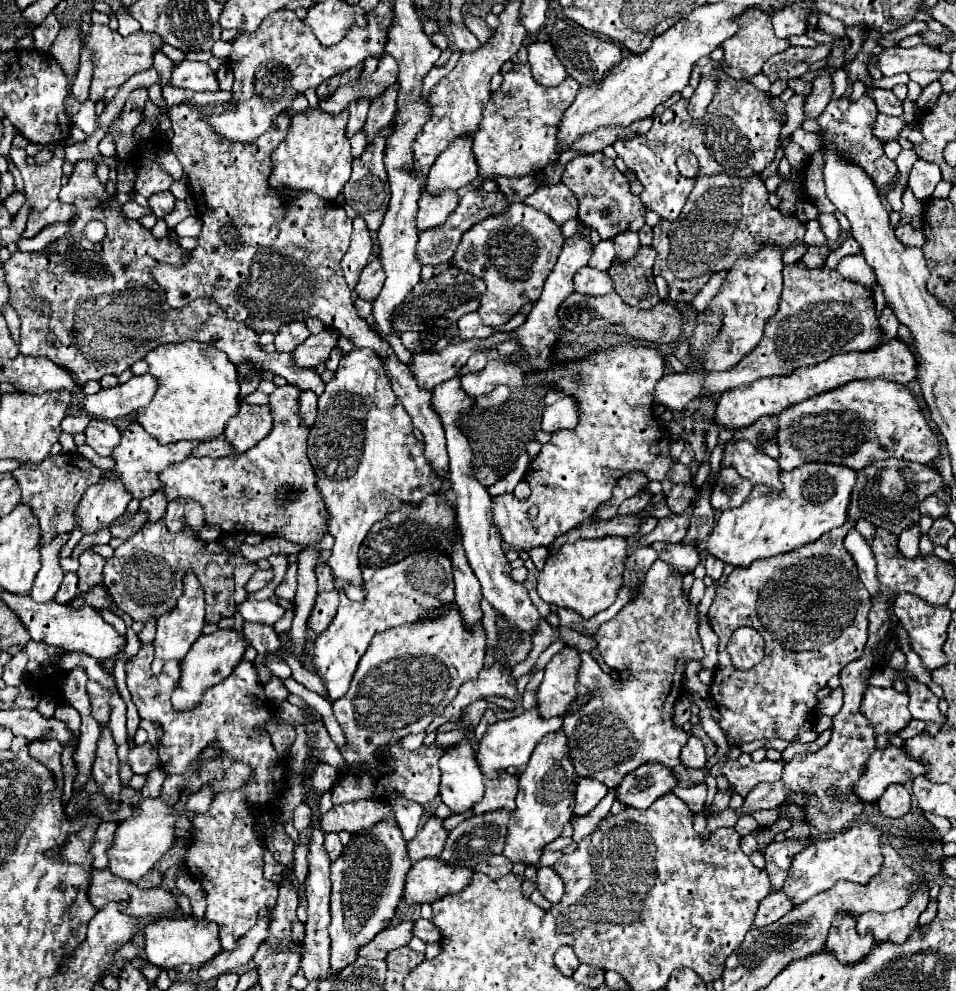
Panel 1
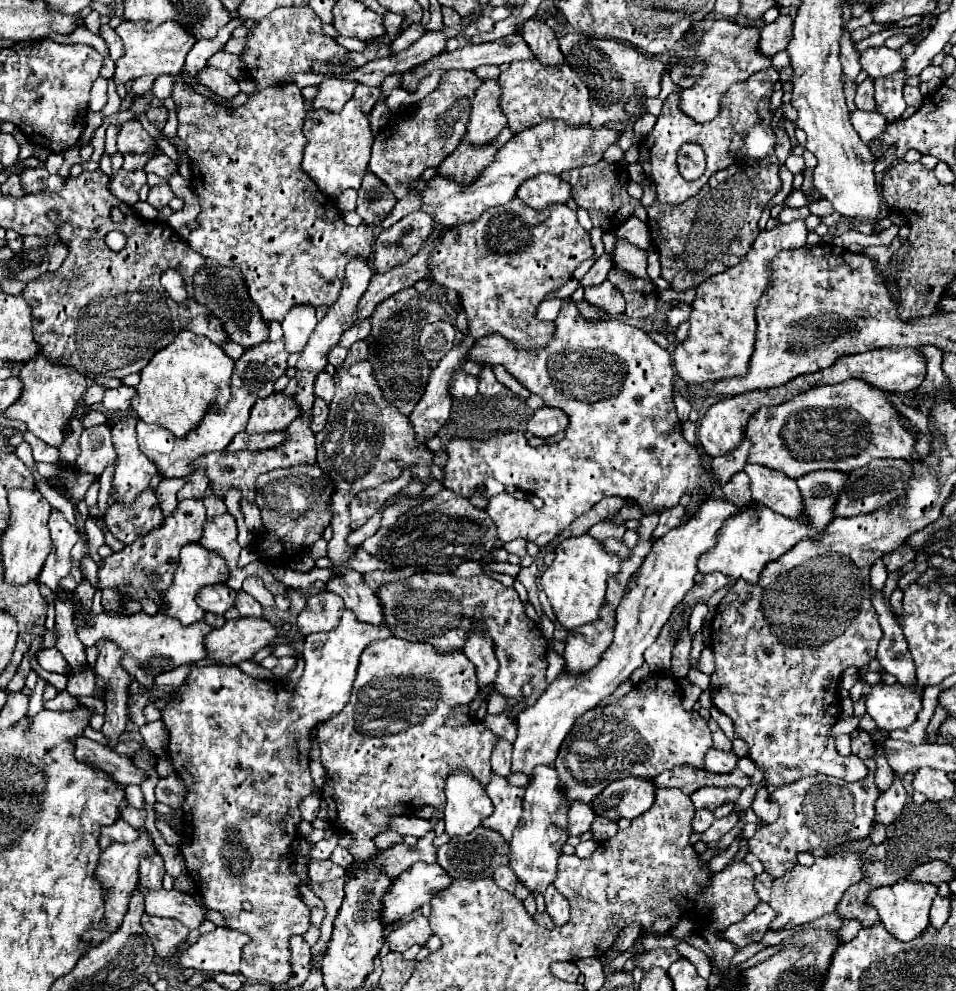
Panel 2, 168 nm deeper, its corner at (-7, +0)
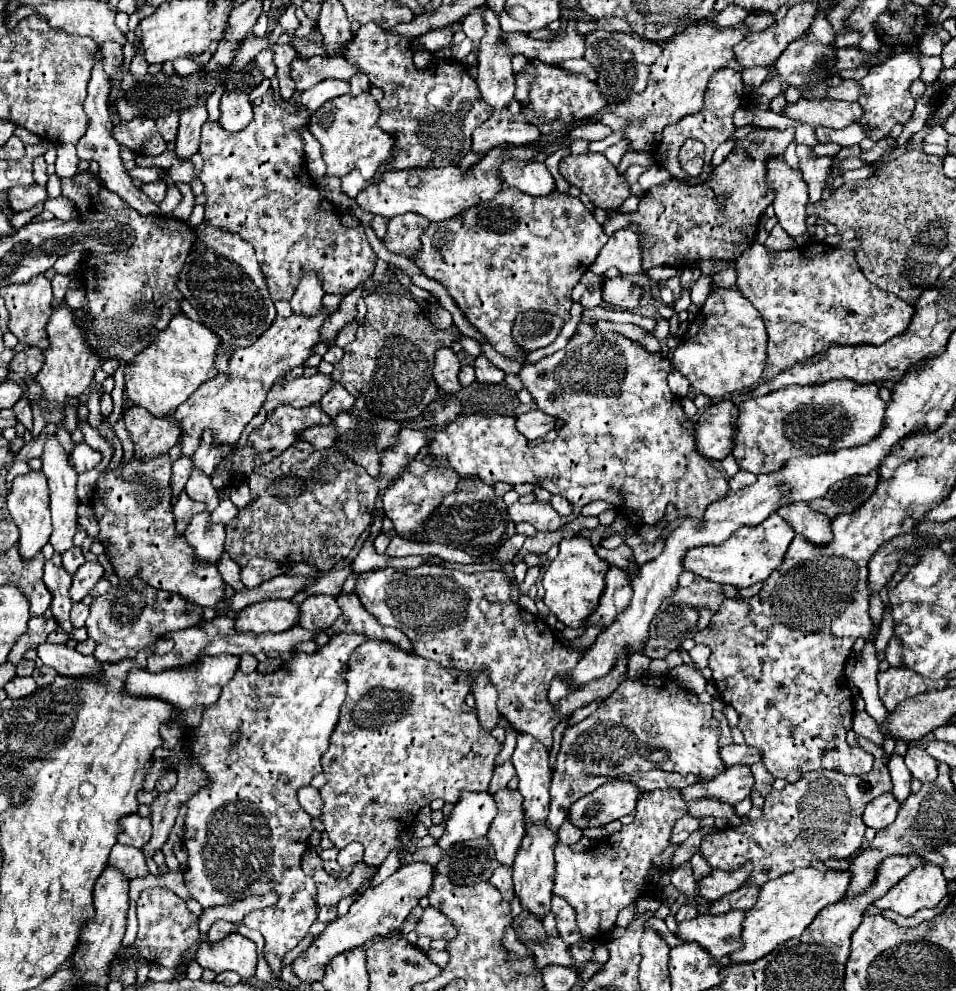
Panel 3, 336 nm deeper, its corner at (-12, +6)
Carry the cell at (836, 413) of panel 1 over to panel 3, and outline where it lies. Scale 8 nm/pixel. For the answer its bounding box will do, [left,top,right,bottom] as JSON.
[731,380,885,474]

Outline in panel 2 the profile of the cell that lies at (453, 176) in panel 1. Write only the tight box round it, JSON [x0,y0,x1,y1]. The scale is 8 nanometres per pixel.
[462,80,506,146]

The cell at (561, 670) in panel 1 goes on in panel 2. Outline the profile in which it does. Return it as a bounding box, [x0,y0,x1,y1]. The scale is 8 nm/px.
[564,604,614,674]

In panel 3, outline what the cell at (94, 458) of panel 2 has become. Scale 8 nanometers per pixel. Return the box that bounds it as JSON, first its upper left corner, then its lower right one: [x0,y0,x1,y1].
[69,442,101,474]

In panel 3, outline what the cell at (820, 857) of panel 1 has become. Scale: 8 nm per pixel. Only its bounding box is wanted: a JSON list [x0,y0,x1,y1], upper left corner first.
[729,866,851,964]

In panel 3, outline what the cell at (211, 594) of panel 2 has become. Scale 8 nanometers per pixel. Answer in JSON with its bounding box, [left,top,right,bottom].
[91,454,225,608]

